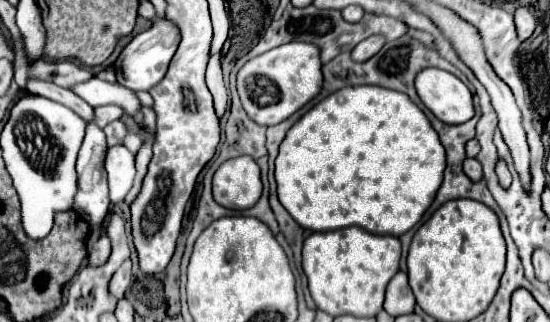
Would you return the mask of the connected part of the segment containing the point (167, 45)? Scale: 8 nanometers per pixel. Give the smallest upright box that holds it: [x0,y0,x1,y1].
[115,19,179,91]

